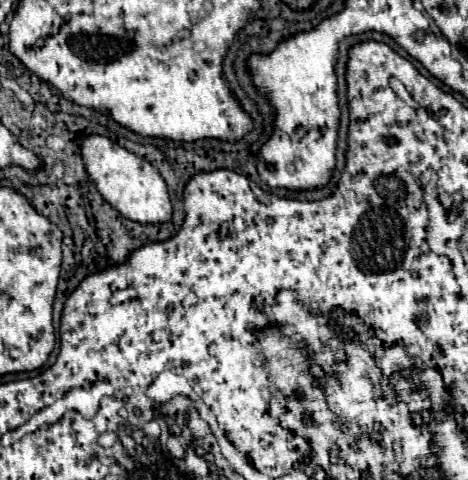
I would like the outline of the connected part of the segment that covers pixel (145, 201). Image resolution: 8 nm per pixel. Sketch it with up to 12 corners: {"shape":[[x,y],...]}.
{"shape":[[104,136],[82,158],[96,190],[124,218],[172,218],[166,182],[148,160]]}

